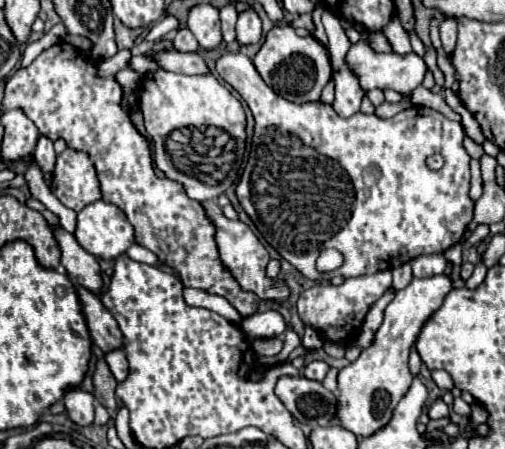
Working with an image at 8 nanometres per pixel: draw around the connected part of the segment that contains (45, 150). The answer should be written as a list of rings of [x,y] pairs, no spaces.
[[[39,133],[39,141],[35,145],[33,157],[39,163],[41,171],[45,173],[45,181],[49,183],[49,171],[55,165],[55,149],[53,149],[53,141],[49,137],[43,137],[43,133]]]

